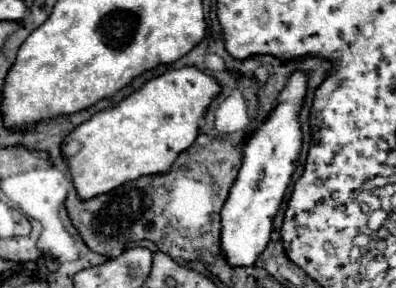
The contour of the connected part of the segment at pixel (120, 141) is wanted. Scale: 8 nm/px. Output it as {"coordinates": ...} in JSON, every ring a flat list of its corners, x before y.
{"coordinates":[[194,66,174,68,174,70,166,70,164,74,144,82,136,92,122,98,116,106,106,108,106,110,94,114,88,122,80,124,72,134,68,134,68,138,64,140,64,146,62,146,62,152,70,166,74,186,78,190,80,198,90,200,94,196,110,192,116,186,122,186,124,182,136,180,140,176,168,172,172,162,176,160,176,156,196,140,198,128,200,128,198,122,200,122,200,118,204,118,210,102,220,92,222,92,222,86,214,76,204,74,202,70,198,70]]}

